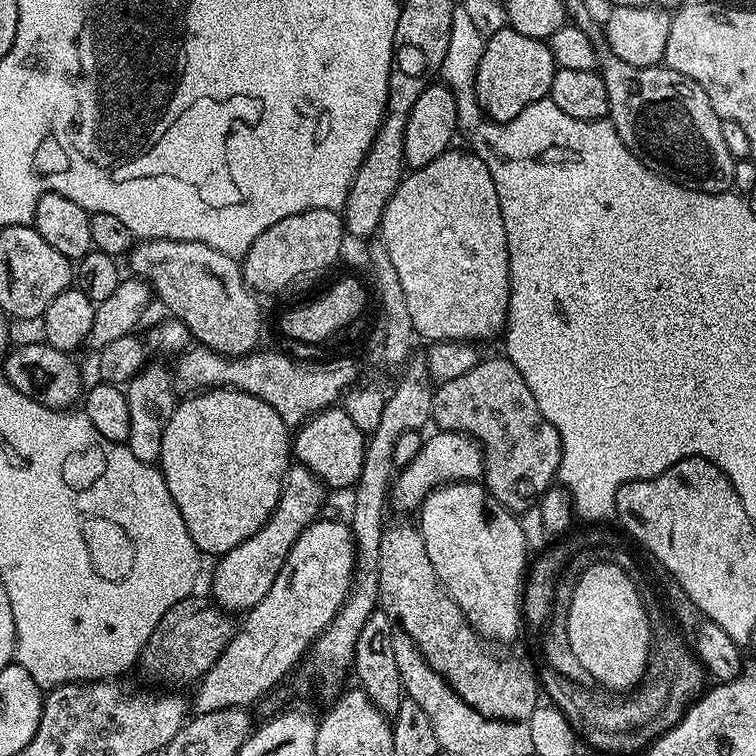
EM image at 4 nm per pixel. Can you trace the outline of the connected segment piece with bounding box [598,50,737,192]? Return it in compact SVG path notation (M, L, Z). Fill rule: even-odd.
M607 50L599 53L598 71L606 82L607 119L618 130L618 138L647 168L701 192L733 191L737 160L726 150L720 116L694 78L663 66L630 66Z

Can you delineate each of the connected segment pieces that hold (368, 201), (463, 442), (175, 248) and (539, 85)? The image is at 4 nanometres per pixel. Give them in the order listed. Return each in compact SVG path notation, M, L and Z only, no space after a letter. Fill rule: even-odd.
M389 111L380 126L380 134L374 138L366 158L360 163L360 169L356 172L356 178L352 183L352 189L348 191L348 197L342 209L344 230L349 237L368 236L377 231L380 219L384 213L384 207L388 200L396 192L402 177L406 172L404 163L404 131L406 130L407 111Z
M436 430L433 433L432 437L429 435L425 439L422 450L414 454L411 462L395 473L390 484L391 507L416 510L436 488L442 488L445 484L476 482L483 477L484 450L472 437L464 432Z
M140 240L127 257L126 264L139 279L150 285L151 291L191 332L197 345L221 352L224 356L247 356L257 351L260 340L260 304L257 293L249 288L237 257L227 256L202 242L185 240Z
M511 26L503 27L485 39L482 62L478 62L476 71L476 101L484 115L499 124L510 122L539 105L539 100L551 93L557 70L545 41L526 38L526 34L518 34Z

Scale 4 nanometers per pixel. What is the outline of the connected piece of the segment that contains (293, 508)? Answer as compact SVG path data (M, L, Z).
M289 467L284 476L284 491L281 492L280 501L267 522L253 536L246 538L246 542L234 546L234 550L225 552L215 561L210 596L219 607L229 614L244 614L249 608L262 602L262 598L266 598L266 590L274 586L274 578L278 578L298 534L302 534L302 530L321 515L324 492L326 493L325 485L321 484L309 468Z

